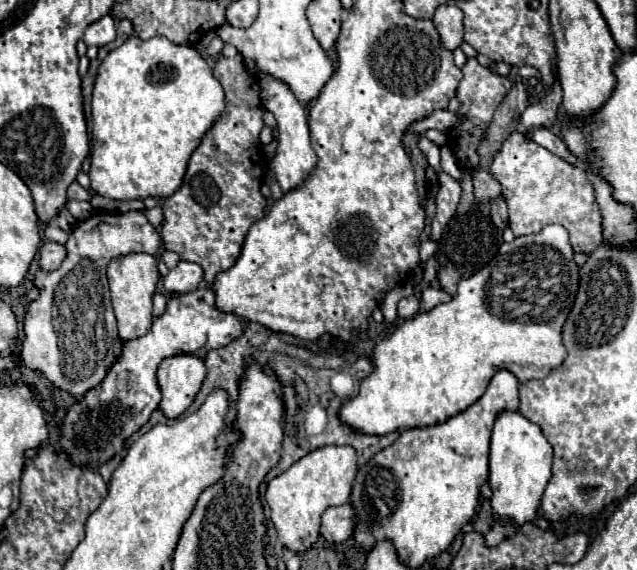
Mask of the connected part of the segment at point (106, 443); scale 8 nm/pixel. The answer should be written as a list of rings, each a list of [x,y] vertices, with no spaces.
[[[200,287],[194,293],[172,297],[164,315],[154,321],[146,335],[124,343],[122,357],[112,365],[106,379],[68,409],[56,451],[68,453],[76,465],[100,467],[122,449],[124,441],[136,433],[158,407],[160,387],[156,383],[156,369],[162,359],[196,353],[198,349],[220,349],[238,339],[244,329],[246,321],[242,317],[224,313],[216,307],[216,295],[210,287]]]

